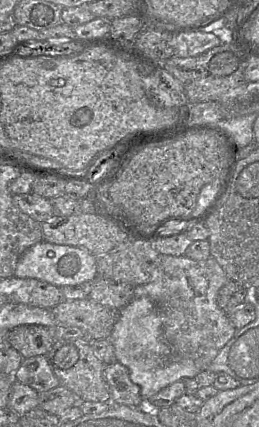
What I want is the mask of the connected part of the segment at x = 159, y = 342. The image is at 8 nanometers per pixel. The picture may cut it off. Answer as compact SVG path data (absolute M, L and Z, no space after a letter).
M147 296L134 297L119 311L109 341L113 345L116 360L129 370L130 379L140 387L144 400L174 382L196 376L206 370L192 360L175 360L164 337L164 328L155 302Z

